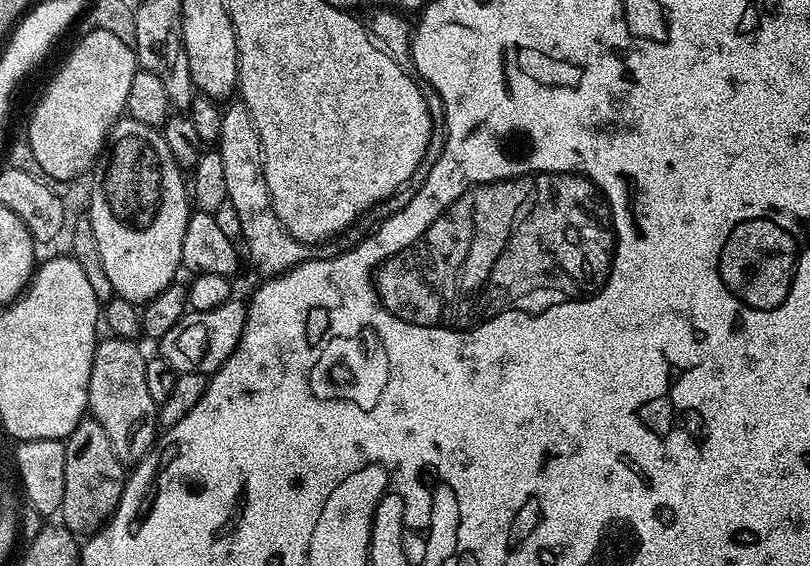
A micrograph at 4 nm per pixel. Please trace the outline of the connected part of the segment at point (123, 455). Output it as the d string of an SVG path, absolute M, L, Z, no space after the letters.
M109 335L109 340L101 339L94 350L94 362L90 366L90 382L88 383L88 406L91 417L102 423L106 434L110 435L111 448L119 459L132 464L143 459L145 453L155 444L156 428L158 429L158 404L150 398L150 390L146 390L146 356L140 353L138 343Z

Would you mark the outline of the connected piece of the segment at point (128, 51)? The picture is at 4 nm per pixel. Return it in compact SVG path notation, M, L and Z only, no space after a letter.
M91 29L85 31L85 36L77 42L72 48L72 53L64 60L64 65L56 72L56 77L48 84L48 89L40 96L40 101L36 104L36 109L32 112L32 117L28 120L28 131L26 131L27 140L30 142L30 150L34 150L34 158L38 158L38 166L41 173L48 180L58 179L62 180L75 180L83 177L84 171L91 166L92 163L97 163L98 157L101 155L102 149L105 147L108 139L108 133L111 132L112 127L115 126L117 120L125 115L128 107L128 95L130 94L130 82L134 82L134 74L138 71L138 61L136 54L131 43L123 40L122 36L110 33L108 30Z

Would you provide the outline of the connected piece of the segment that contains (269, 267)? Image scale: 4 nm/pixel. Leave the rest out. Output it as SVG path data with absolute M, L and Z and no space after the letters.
M243 102L229 103L222 111L222 130L218 141L218 150L222 154L222 178L226 178L227 200L238 210L238 222L242 222L239 239L248 247L248 256L252 264L261 272L261 277L280 276L288 269L307 260L320 260L322 246L304 244L294 238L284 227L272 209L272 195L266 186L264 173L264 155L260 152L258 130L250 110Z

